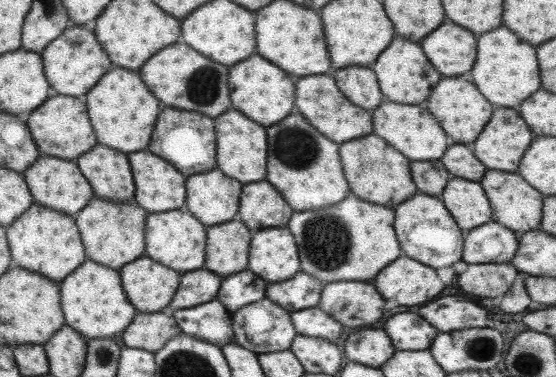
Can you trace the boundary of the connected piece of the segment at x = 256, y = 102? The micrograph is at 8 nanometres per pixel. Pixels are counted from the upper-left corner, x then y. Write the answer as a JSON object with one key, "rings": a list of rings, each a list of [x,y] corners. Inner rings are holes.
{"rings":[[[254,52],[249,58],[244,58],[241,62],[232,64],[229,67],[228,76],[230,108],[243,112],[253,122],[267,128],[291,114],[291,108],[294,108],[293,100],[295,100],[293,98],[295,79],[278,66],[259,56],[257,52]]]}

